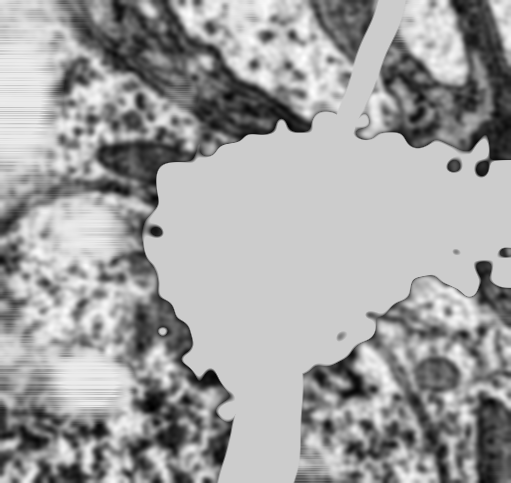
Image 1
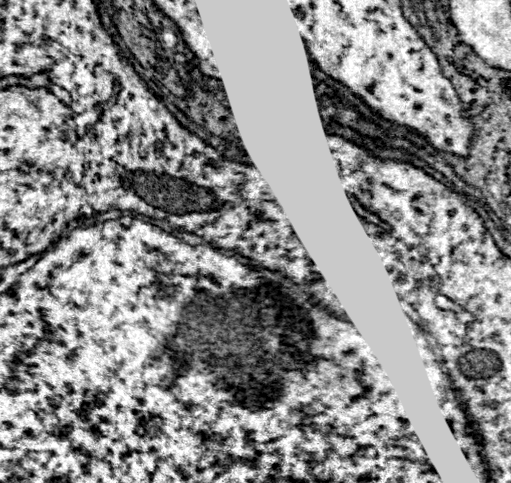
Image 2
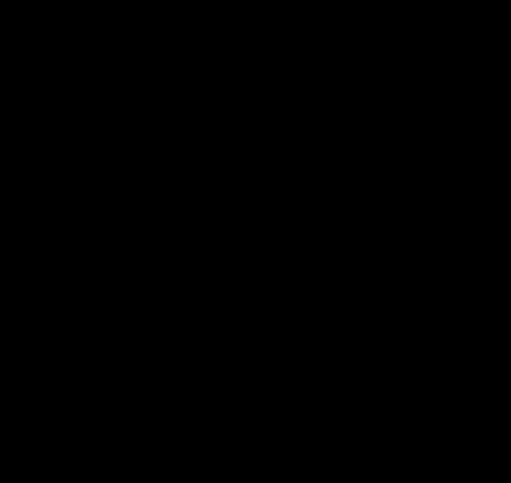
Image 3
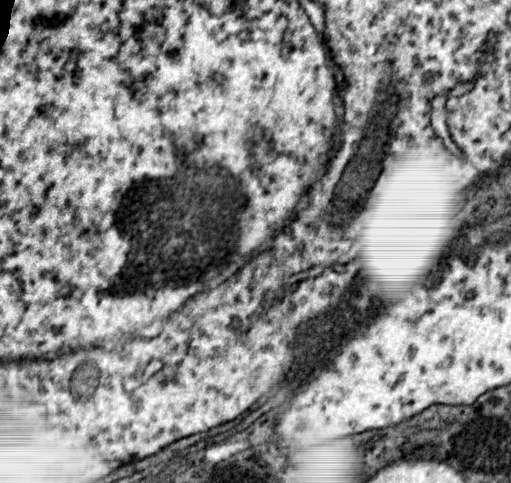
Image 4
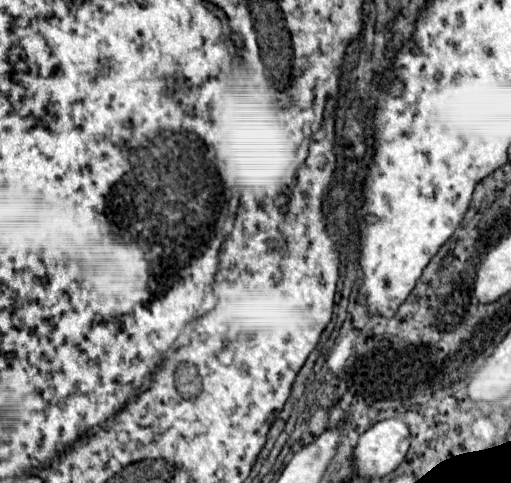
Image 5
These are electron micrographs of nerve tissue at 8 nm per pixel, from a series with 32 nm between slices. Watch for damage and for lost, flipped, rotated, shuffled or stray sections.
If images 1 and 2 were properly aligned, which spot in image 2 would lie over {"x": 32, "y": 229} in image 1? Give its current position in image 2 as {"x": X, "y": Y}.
{"x": 71, "y": 252}

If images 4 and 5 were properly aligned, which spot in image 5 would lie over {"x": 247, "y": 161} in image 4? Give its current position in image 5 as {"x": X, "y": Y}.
{"x": 179, "y": 110}

